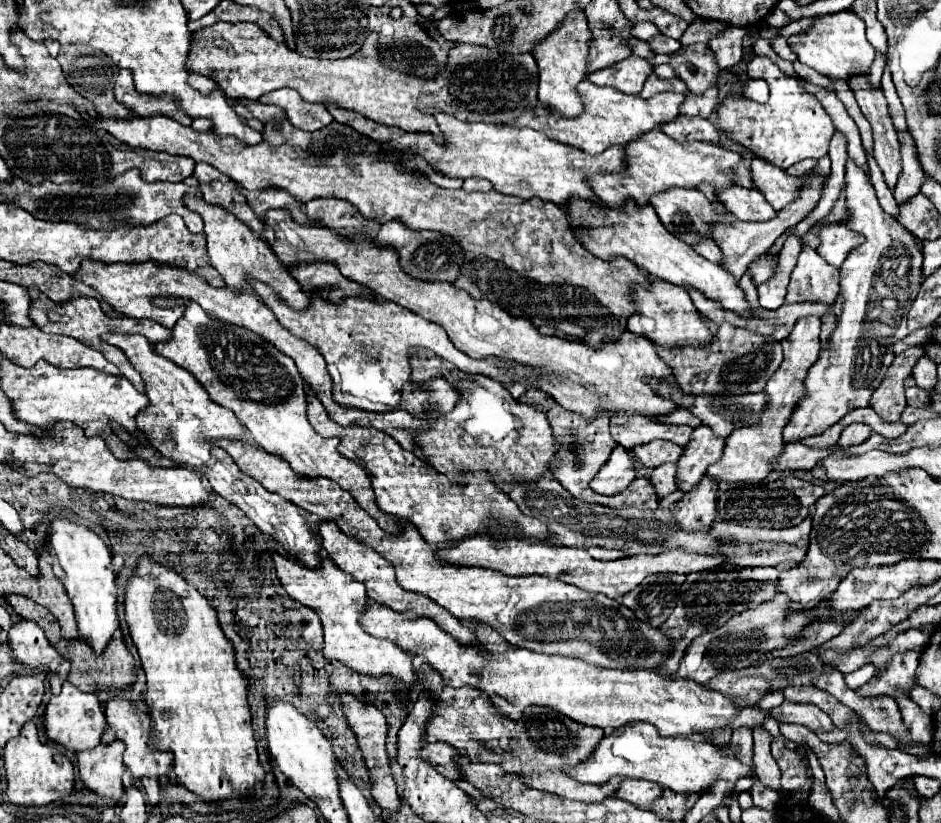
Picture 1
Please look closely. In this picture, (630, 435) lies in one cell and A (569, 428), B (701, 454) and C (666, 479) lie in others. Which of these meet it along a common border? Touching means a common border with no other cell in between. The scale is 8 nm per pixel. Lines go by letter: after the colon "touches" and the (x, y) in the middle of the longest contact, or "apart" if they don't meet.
A: touches (610, 432)
B: touches (689, 438)
C: apart

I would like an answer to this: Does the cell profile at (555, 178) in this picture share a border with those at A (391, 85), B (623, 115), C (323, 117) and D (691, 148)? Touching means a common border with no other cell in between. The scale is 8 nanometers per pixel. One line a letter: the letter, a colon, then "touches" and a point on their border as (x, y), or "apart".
A: touches (394, 125)
B: touches (563, 142)
C: touches (328, 111)
D: touches (605, 172)

